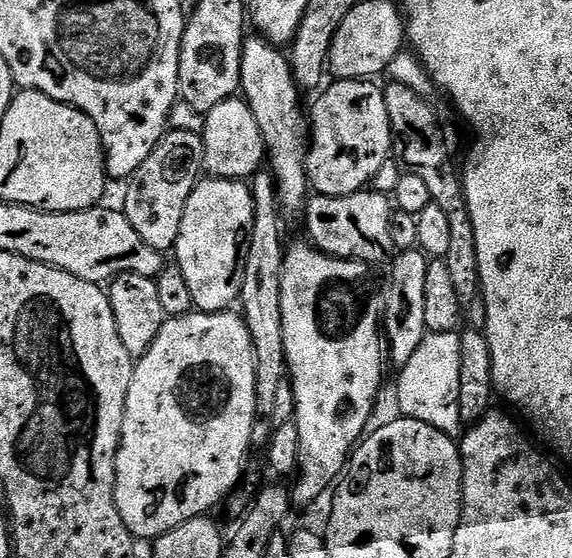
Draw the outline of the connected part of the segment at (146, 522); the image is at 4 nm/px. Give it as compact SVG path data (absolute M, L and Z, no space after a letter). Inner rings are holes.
M237 311L224 312L189 312L186 316L172 316L156 334L156 342L142 356L137 357L134 366L134 381L128 386L128 398L124 406L124 422L122 423L122 437L118 443L116 454L116 510L120 510L120 518L131 536L139 541L153 541L164 535L168 530L180 526L180 522L188 522L197 516L207 515L218 503L225 501L239 487L238 479L242 476L242 467L246 464L246 455L252 452L250 439L253 424L257 420L256 398L256 350L252 346L252 334L248 330L245 320Z

